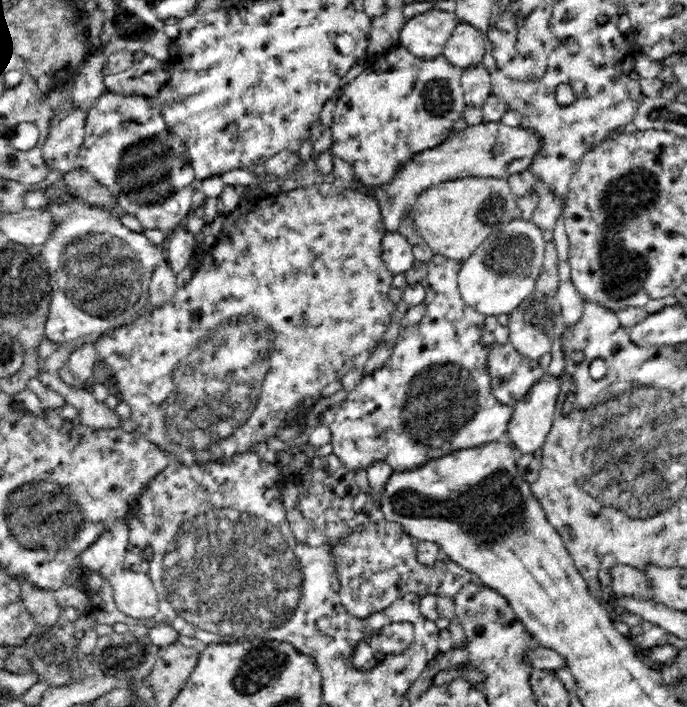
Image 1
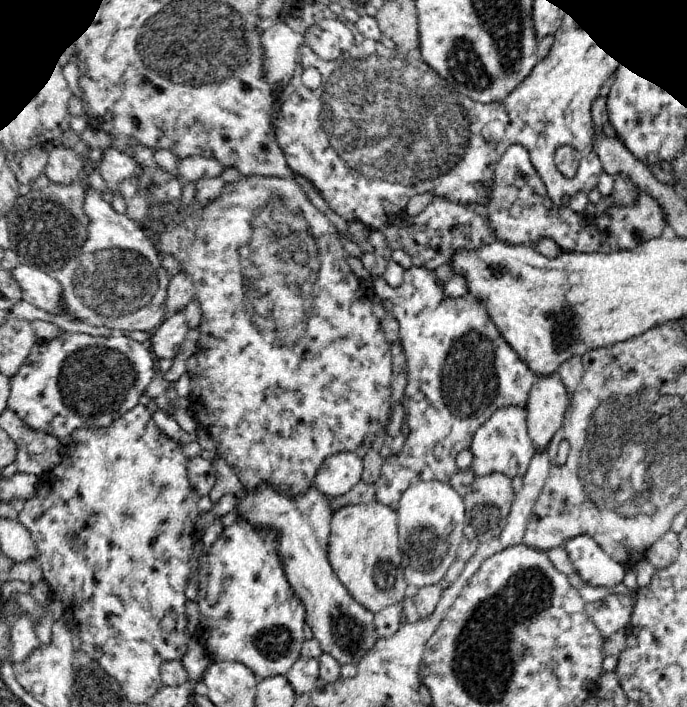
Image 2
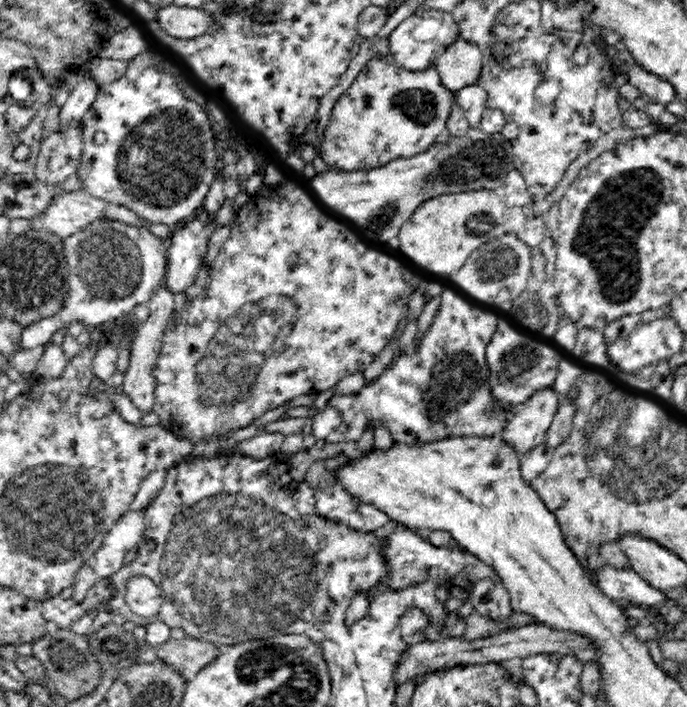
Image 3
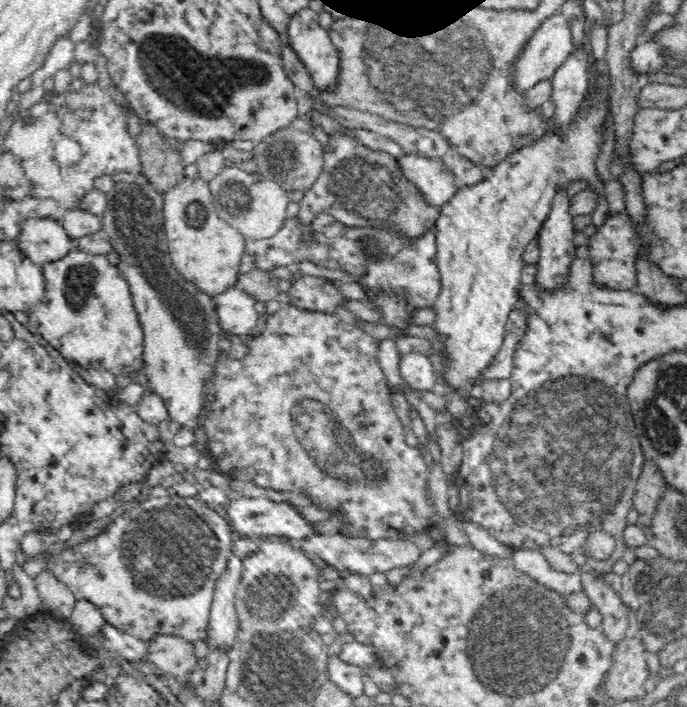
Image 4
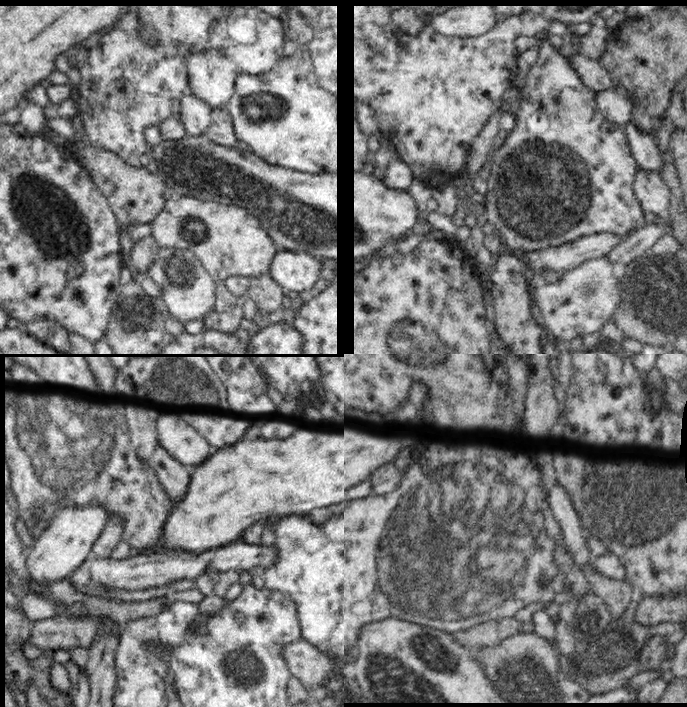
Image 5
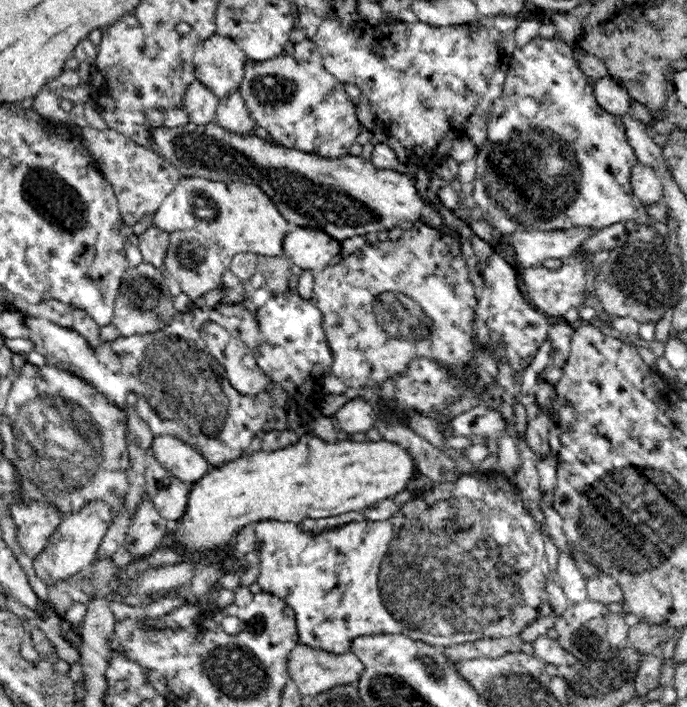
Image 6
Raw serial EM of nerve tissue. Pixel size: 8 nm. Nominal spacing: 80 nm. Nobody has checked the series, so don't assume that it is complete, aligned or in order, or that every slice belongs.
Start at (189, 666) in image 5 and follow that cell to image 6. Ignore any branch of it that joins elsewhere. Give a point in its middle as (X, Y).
(230, 689)

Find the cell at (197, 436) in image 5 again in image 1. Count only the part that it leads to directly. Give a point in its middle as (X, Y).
(530, 422)

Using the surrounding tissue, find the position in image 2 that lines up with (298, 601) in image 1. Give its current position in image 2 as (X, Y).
(464, 137)

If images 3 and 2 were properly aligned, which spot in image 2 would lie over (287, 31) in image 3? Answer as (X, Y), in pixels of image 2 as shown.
(111, 614)

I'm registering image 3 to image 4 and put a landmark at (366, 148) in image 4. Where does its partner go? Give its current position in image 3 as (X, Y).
(559, 369)

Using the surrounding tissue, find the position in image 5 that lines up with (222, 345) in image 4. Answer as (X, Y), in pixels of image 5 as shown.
(323, 255)

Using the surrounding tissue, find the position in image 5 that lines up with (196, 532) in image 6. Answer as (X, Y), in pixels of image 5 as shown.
(202, 521)

